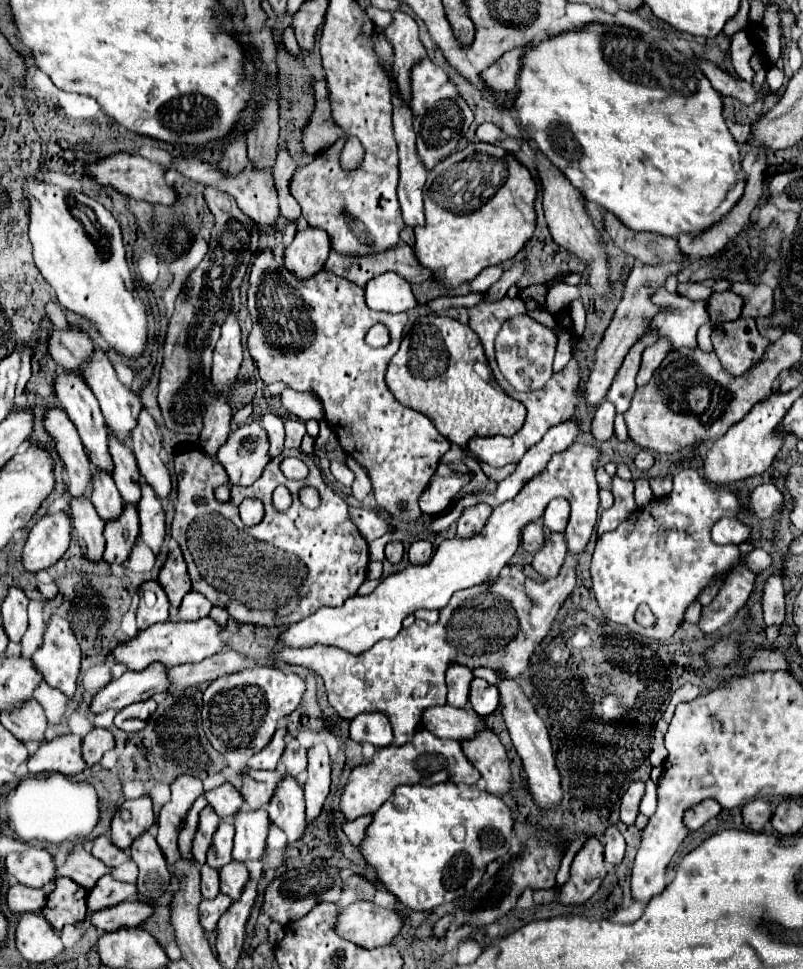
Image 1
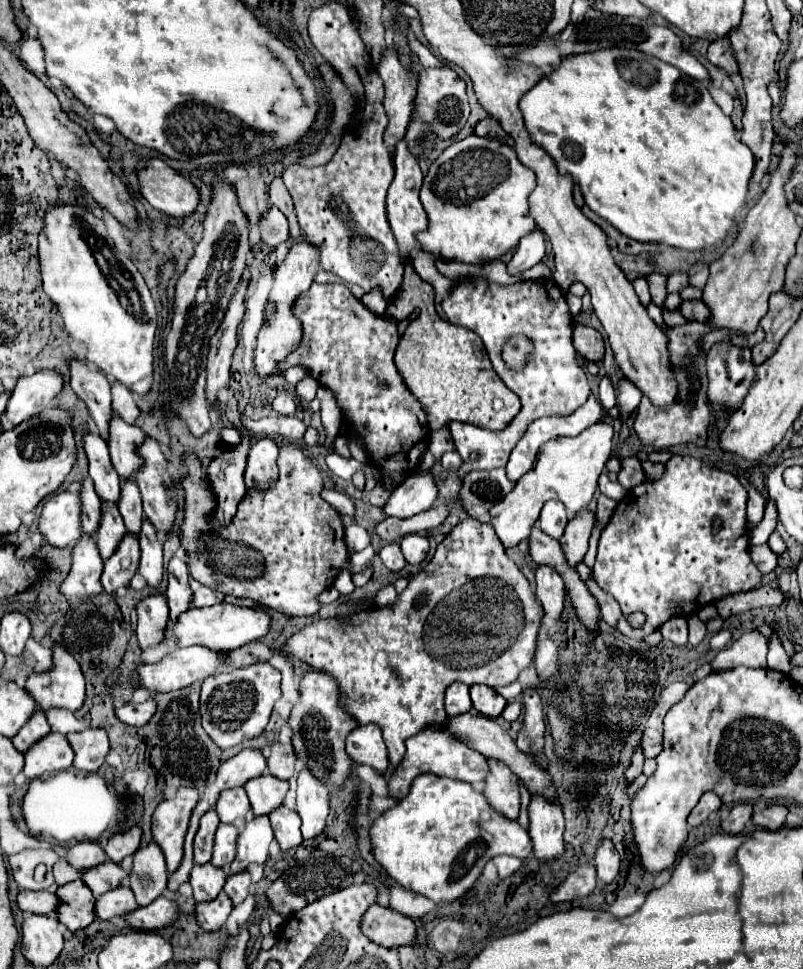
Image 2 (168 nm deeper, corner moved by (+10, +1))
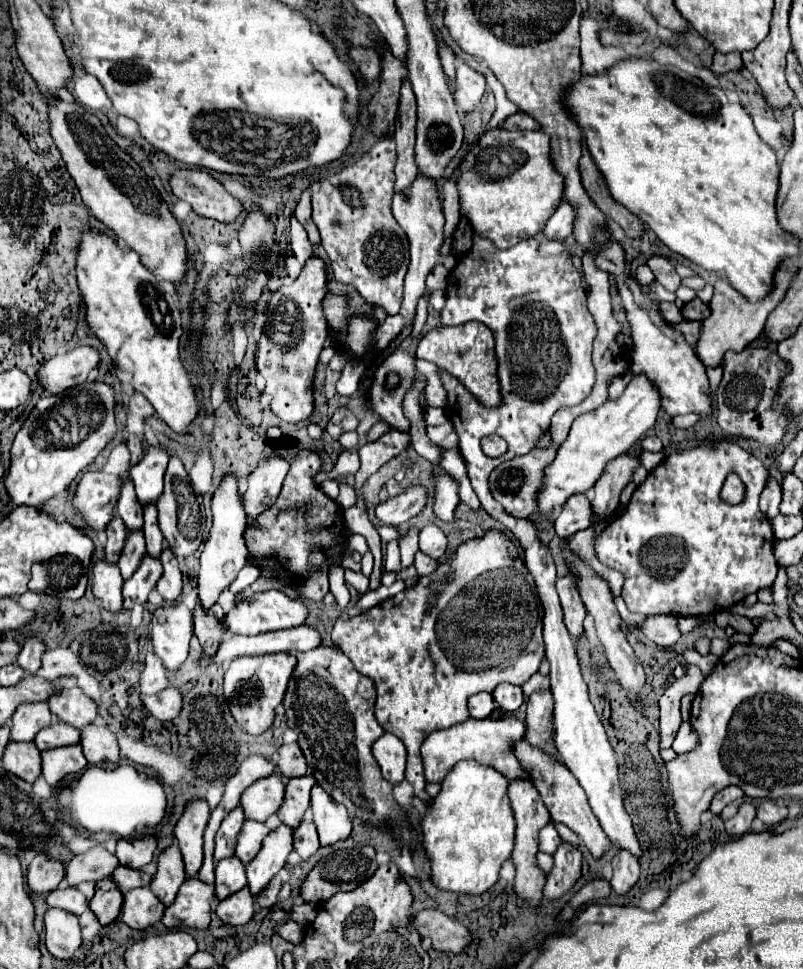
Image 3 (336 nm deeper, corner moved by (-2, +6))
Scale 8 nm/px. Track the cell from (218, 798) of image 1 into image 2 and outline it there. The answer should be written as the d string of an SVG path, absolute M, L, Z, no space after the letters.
M235 787L235 789L227 789L225 793L221 793L221 797L215 805L215 811L221 817L221 823L245 821L247 815L251 813L251 803L245 793L245 787Z

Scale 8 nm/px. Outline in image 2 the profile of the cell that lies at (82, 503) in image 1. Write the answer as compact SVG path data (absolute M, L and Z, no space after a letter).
M83 533L79 545L73 547L73 567L61 585L61 593L67 597L97 597L103 593L101 573L103 561L99 549L95 541Z

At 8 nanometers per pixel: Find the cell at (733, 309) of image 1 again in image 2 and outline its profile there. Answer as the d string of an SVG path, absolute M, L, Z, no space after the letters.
M701 299L699 301L683 301L679 309L687 321L701 321L703 323L709 317L709 307Z

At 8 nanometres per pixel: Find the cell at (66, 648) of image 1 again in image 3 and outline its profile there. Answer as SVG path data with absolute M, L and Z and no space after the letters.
M57 688L57 692L49 696L47 704L59 720L79 730L91 724L97 716L95 700L89 698L81 688Z

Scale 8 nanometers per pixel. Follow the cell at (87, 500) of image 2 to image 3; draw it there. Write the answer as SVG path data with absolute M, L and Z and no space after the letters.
M115 516L111 522L109 522L109 528L105 528L107 532L107 546L105 546L105 558L109 562L117 562L117 556L123 548L123 542L125 542L125 536L127 536L127 530L125 530L125 524L119 516Z

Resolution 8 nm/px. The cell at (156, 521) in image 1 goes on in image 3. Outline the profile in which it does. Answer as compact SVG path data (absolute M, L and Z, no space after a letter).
M163 548L159 558L163 562L163 576L157 582L157 590L167 602L175 602L177 596L181 594L181 584L183 584L179 562L173 556L173 552L169 552L169 548Z

